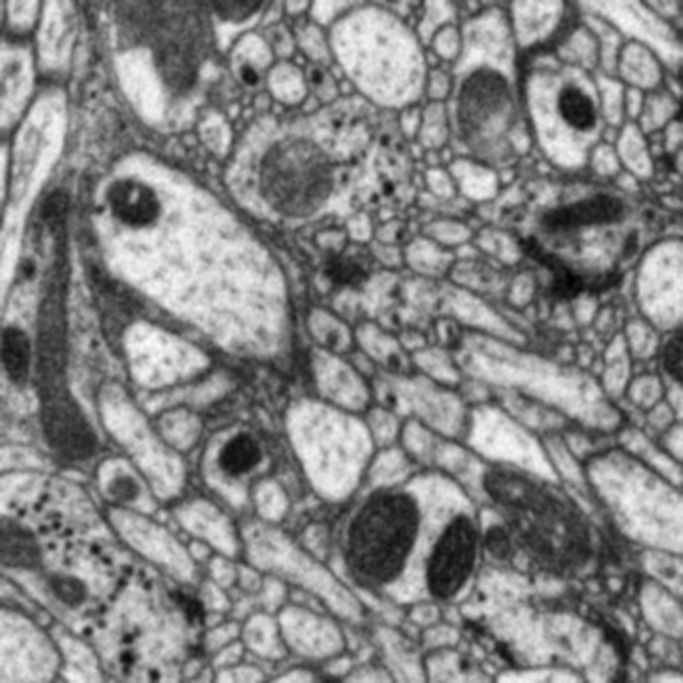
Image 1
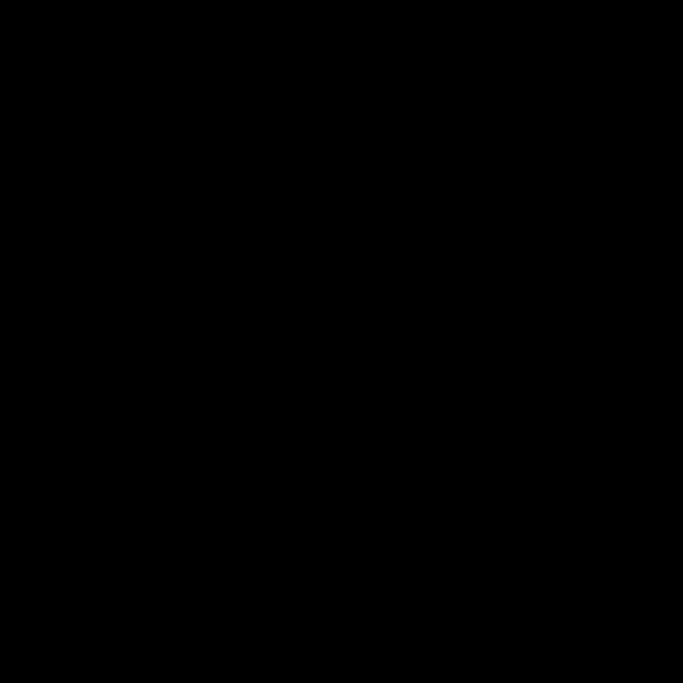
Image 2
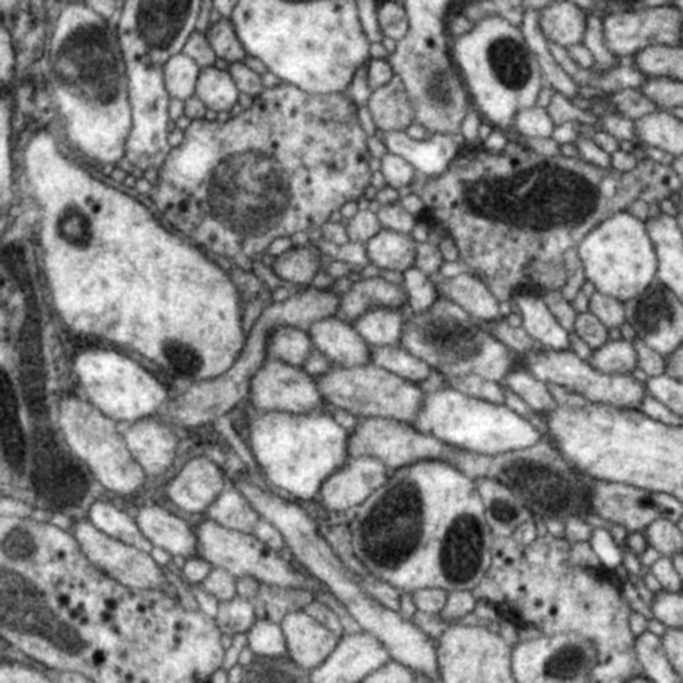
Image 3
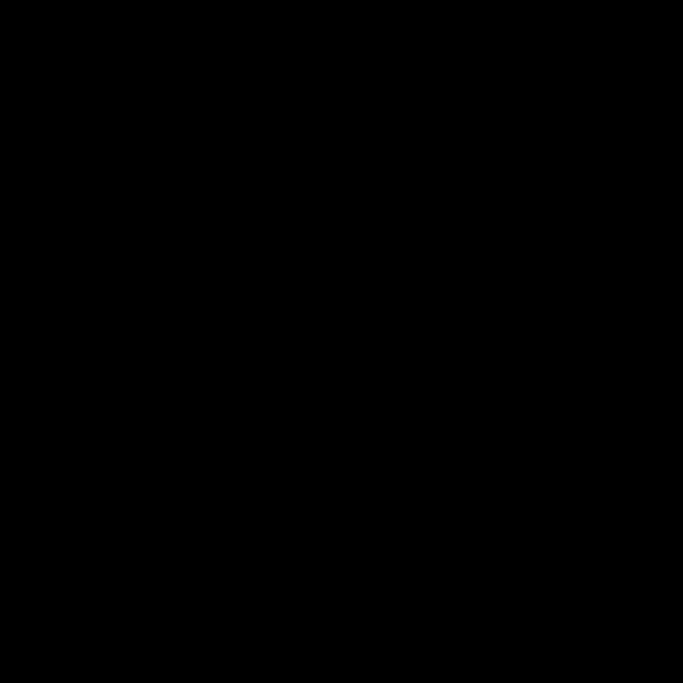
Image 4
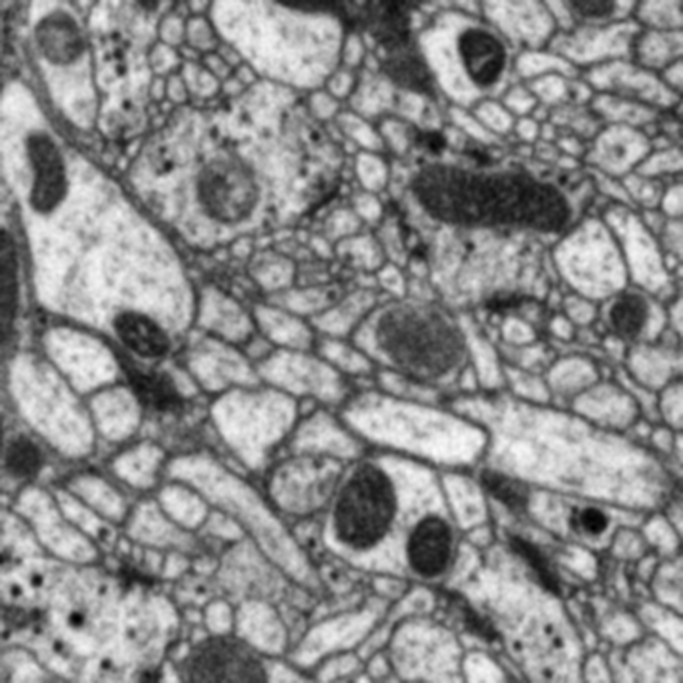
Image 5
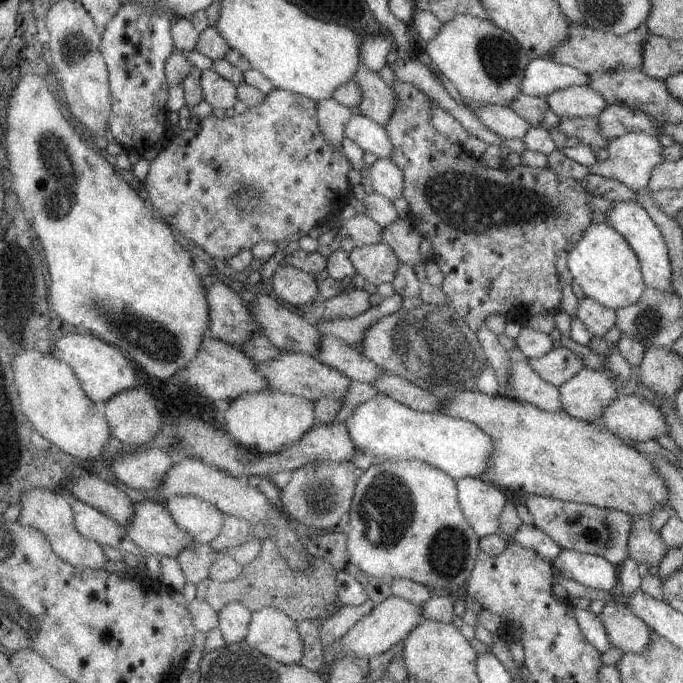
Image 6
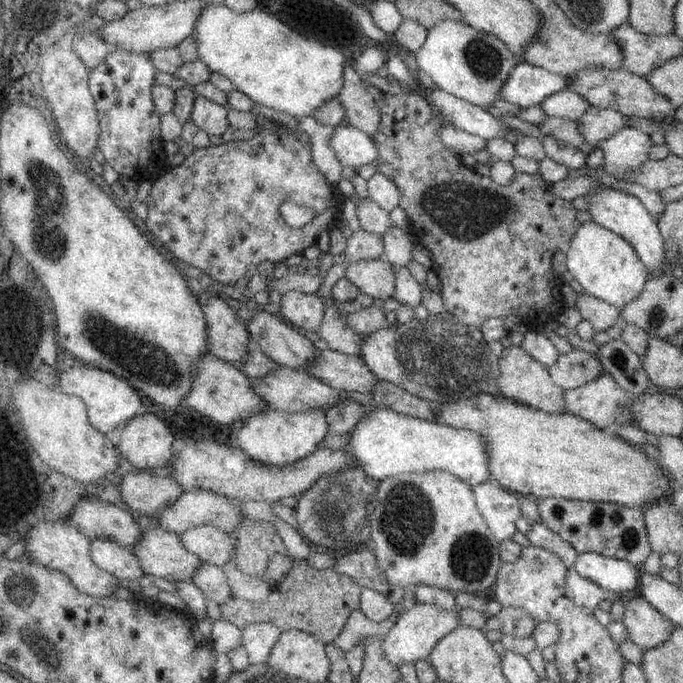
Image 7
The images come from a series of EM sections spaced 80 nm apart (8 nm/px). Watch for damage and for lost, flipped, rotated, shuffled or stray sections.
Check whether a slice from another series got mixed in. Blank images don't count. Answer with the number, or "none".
none

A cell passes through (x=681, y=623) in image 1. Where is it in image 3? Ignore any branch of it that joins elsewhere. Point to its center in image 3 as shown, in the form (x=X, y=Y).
(x=661, y=535)

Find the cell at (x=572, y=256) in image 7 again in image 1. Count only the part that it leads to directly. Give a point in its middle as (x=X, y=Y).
(x=669, y=277)

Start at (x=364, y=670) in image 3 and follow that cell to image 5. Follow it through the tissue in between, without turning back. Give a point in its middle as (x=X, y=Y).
(x=344, y=632)

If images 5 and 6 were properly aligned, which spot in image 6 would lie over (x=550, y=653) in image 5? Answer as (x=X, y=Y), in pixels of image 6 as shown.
(x=569, y=662)

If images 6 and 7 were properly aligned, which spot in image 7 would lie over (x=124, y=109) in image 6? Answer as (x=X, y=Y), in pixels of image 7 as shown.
(x=119, y=140)

